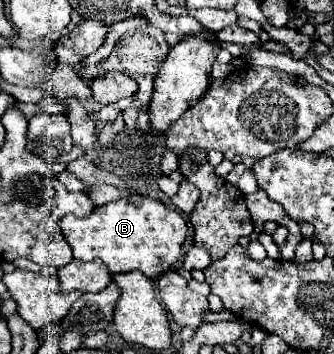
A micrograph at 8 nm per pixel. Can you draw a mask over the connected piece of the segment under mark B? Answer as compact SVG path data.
M130 195L96 207L90 217L78 219L74 215L66 215L60 221L60 231L70 245L74 259L86 263L98 257L106 263L112 275L138 269L150 279L168 273L176 265L188 235L182 213L144 195Z

